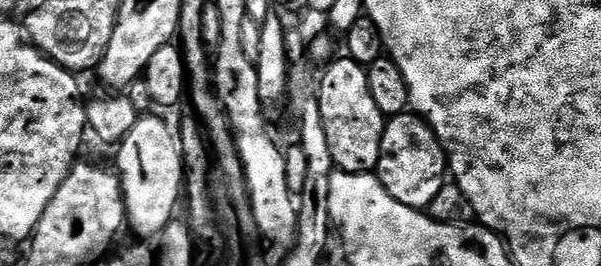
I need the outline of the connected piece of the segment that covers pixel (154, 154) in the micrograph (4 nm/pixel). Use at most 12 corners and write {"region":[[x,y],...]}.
{"region":[[142,115],[117,152],[128,227],[160,237],[185,192],[180,131]]}

